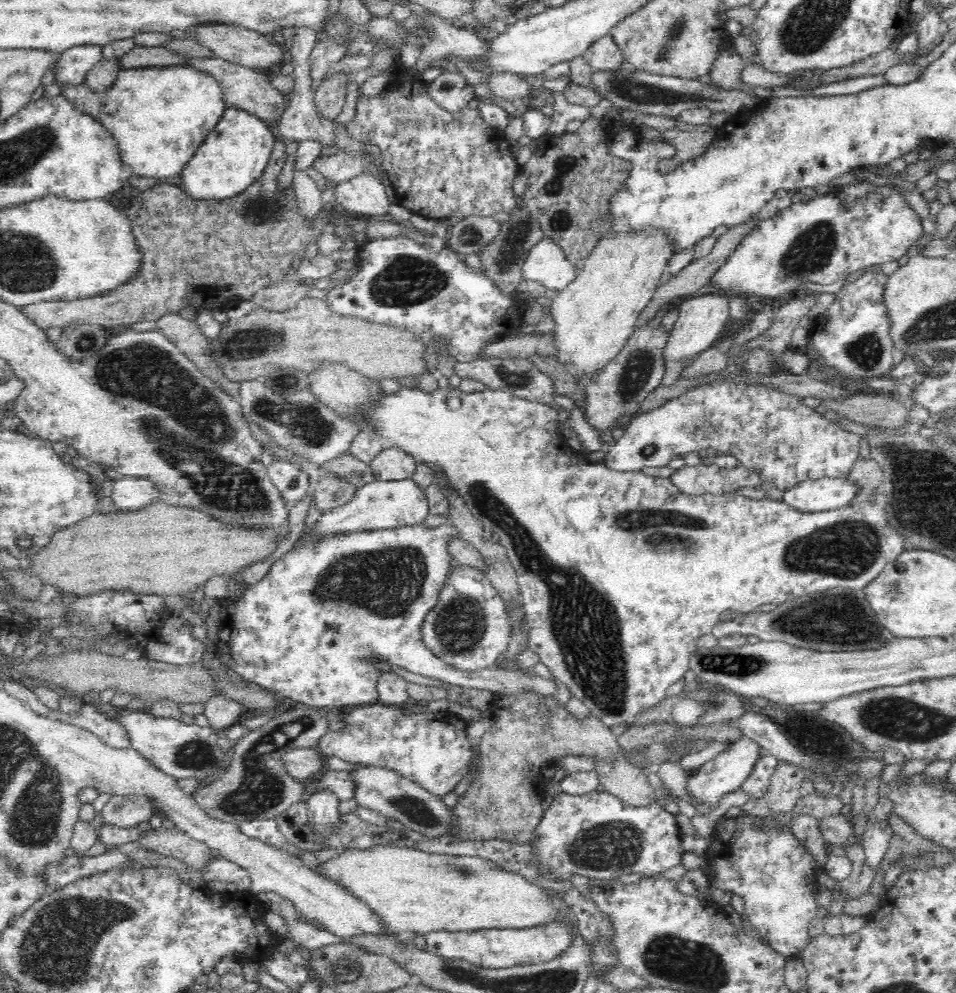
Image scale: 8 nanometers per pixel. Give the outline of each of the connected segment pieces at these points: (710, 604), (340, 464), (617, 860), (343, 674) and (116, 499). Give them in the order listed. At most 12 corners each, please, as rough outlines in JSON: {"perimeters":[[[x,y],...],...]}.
{"perimeters":[[[401,386],[529,648],[624,729],[724,610],[862,591],[907,539],[589,462],[558,411]],[[350,452],[326,462],[334,472],[358,488],[375,480],[369,464]],[[605,790],[556,795],[529,844],[540,875],[658,879],[675,812]],[[459,531],[319,534],[228,602],[221,664],[308,707],[379,702],[376,664],[464,673],[424,643]],[[121,476],[111,482],[115,511],[162,500],[156,483]]]}

